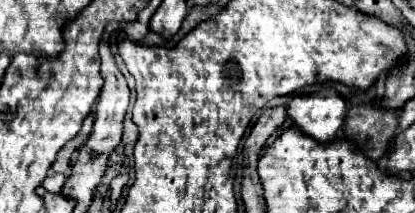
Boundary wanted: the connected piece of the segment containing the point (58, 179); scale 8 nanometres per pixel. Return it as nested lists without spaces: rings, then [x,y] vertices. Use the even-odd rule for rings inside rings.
[[[53,170],[47,174],[47,178],[43,180],[43,188],[45,190],[49,190],[51,194],[59,194],[61,192],[61,188],[63,188],[63,184],[65,184],[65,176],[63,174],[55,174]]]

